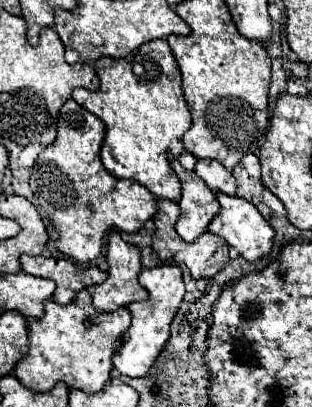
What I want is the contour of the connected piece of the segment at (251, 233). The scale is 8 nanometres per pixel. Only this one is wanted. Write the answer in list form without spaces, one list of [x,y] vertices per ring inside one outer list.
[[[216,193],[218,201],[220,201],[220,213],[212,219],[212,223],[208,225],[208,231],[214,235],[220,235],[228,241],[230,247],[234,247],[246,261],[256,261],[262,255],[266,255],[272,249],[272,239],[274,239],[274,229],[270,227],[270,223],[260,215],[260,211],[246,199],[234,195],[226,195],[226,193]]]

